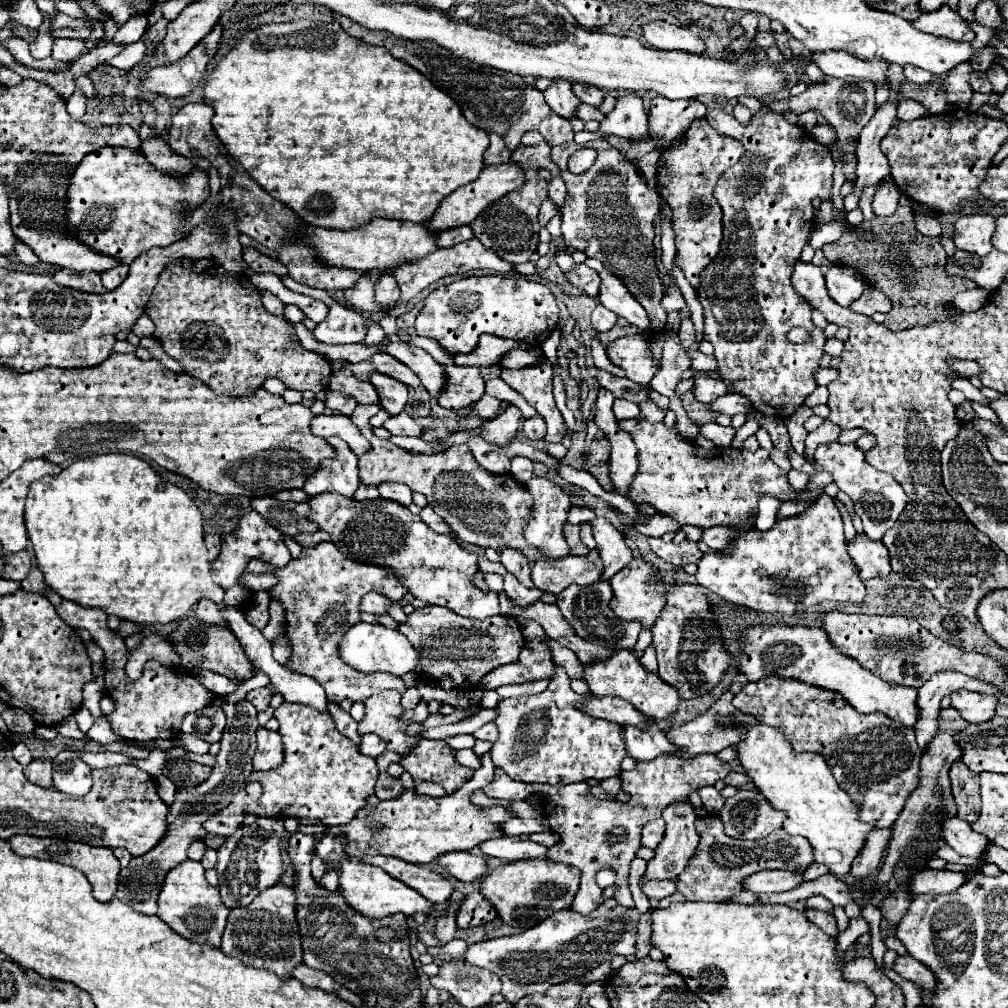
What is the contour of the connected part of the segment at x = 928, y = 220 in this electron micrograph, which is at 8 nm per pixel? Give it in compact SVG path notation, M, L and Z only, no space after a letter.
M917 215L915 217L915 225L917 230L927 237L936 237L942 232L941 225L936 217Z

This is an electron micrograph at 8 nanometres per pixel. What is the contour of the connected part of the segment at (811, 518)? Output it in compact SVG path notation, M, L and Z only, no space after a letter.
M825 493L803 515L781 519L765 533L757 529L741 533L729 553L713 549L703 553L697 567L695 579L701 587L735 605L763 613L799 615L807 607L827 599L849 603L865 599L865 585L851 561L847 561L841 515Z

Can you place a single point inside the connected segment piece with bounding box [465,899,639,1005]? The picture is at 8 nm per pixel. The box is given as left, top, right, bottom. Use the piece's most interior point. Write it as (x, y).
(565, 945)

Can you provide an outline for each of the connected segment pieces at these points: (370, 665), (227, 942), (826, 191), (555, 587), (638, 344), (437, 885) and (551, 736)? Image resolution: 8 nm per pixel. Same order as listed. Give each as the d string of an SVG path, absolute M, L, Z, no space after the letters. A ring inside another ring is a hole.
M355 623L351 625L351 629L345 631L339 643L339 657L361 673L385 671L401 677L415 669L415 661L419 661L419 651L415 651L415 647L409 645L407 637L403 637L395 629L387 629L377 623Z
M281 883L263 889L247 907L235 907L229 913L227 927L223 931L221 951L229 957L237 957L249 967L273 971L281 979L291 977L291 969L301 963L299 925L295 921L295 895L291 887Z
M713 107L705 119L717 133L741 141L745 155L737 161L737 165L719 177L715 187L715 199L723 209L723 241L717 257L701 271L699 301L705 311L703 335L715 347L719 373L733 385L735 393L749 397L755 411L769 417L787 419L803 405L805 397L815 391L817 385L813 381L813 373L819 367L823 345L827 341L825 333L811 321L811 305L807 305L793 289L791 271L801 255L801 249L807 245L807 237L813 227L813 197L831 199L831 151L829 147L819 145L805 129L789 125L767 107L759 109L759 113L751 119L751 125L741 125L721 107ZM793 327L807 329L811 339L801 345L791 343L787 333Z
M589 551L581 557L563 557L559 561L547 559L537 561L533 565L533 583L537 589L559 595L565 587L577 585L591 585L601 579L603 565L599 561L599 551Z
M641 335L621 337L621 339L613 341L607 349L607 355L609 355L611 363L625 369L627 379L631 379L639 385L649 385L649 381L661 367L653 359L651 341Z
M383 855L363 857L363 861L381 867L385 873L403 881L431 903L445 903L453 893L453 885L439 873L429 871L425 865L407 865L405 861L399 861L395 857L383 857Z
M563 667L557 669L555 681L549 681L543 693L499 701L495 717L499 737L489 751L495 767L503 769L513 781L549 785L569 785L619 775L619 763L627 755L621 725L579 713L575 705L591 697L591 693L577 695L569 687L569 677Z

